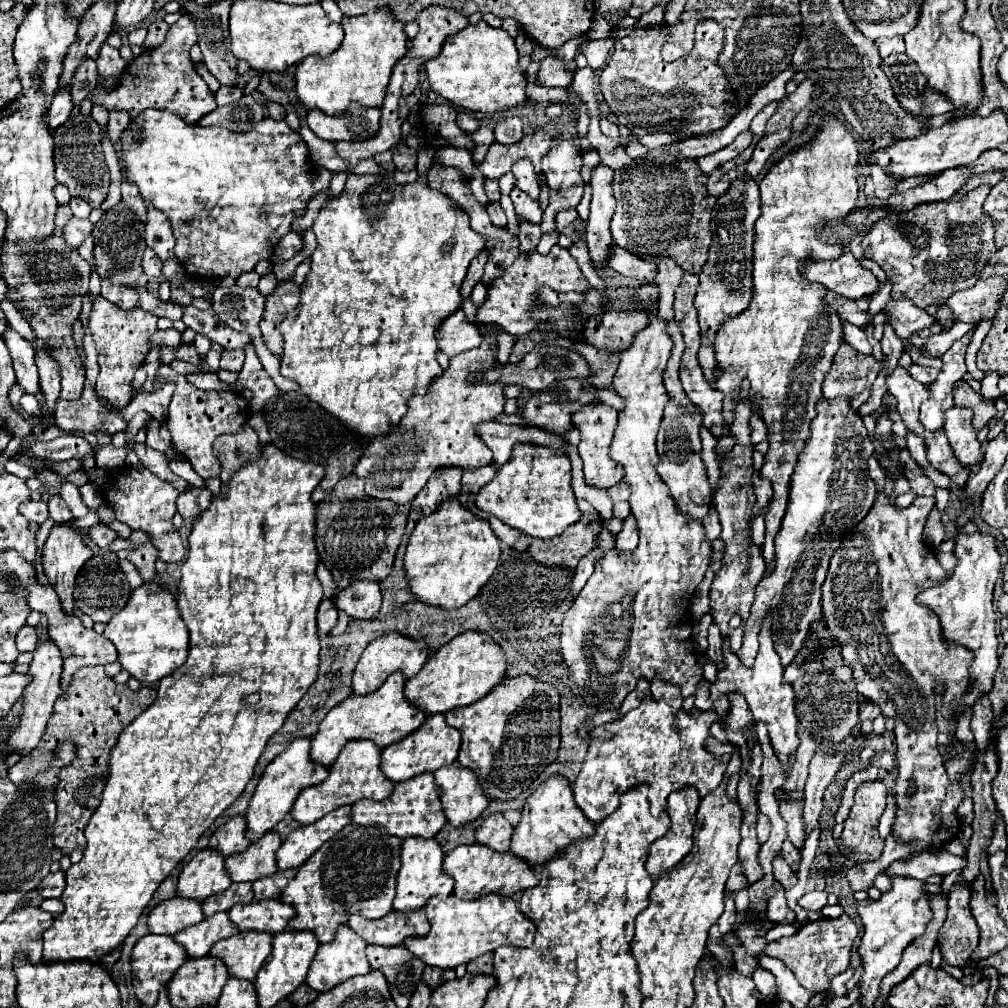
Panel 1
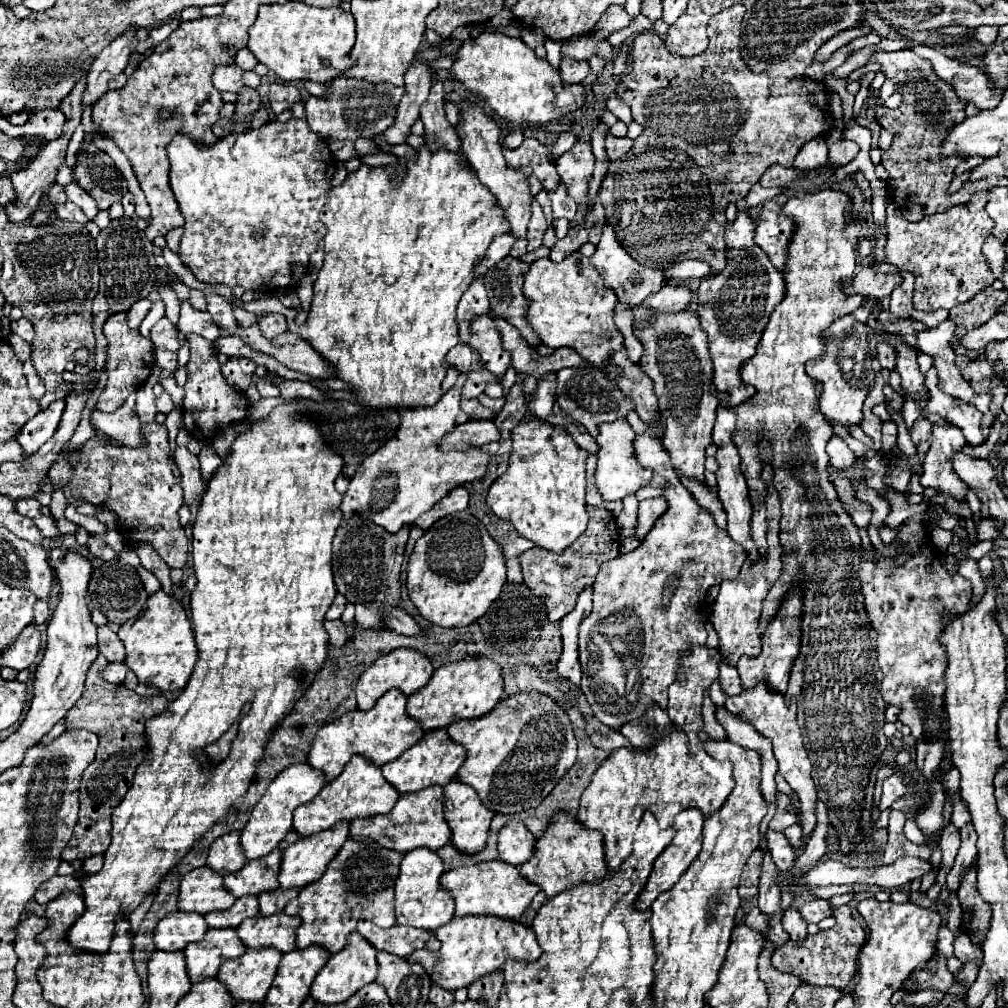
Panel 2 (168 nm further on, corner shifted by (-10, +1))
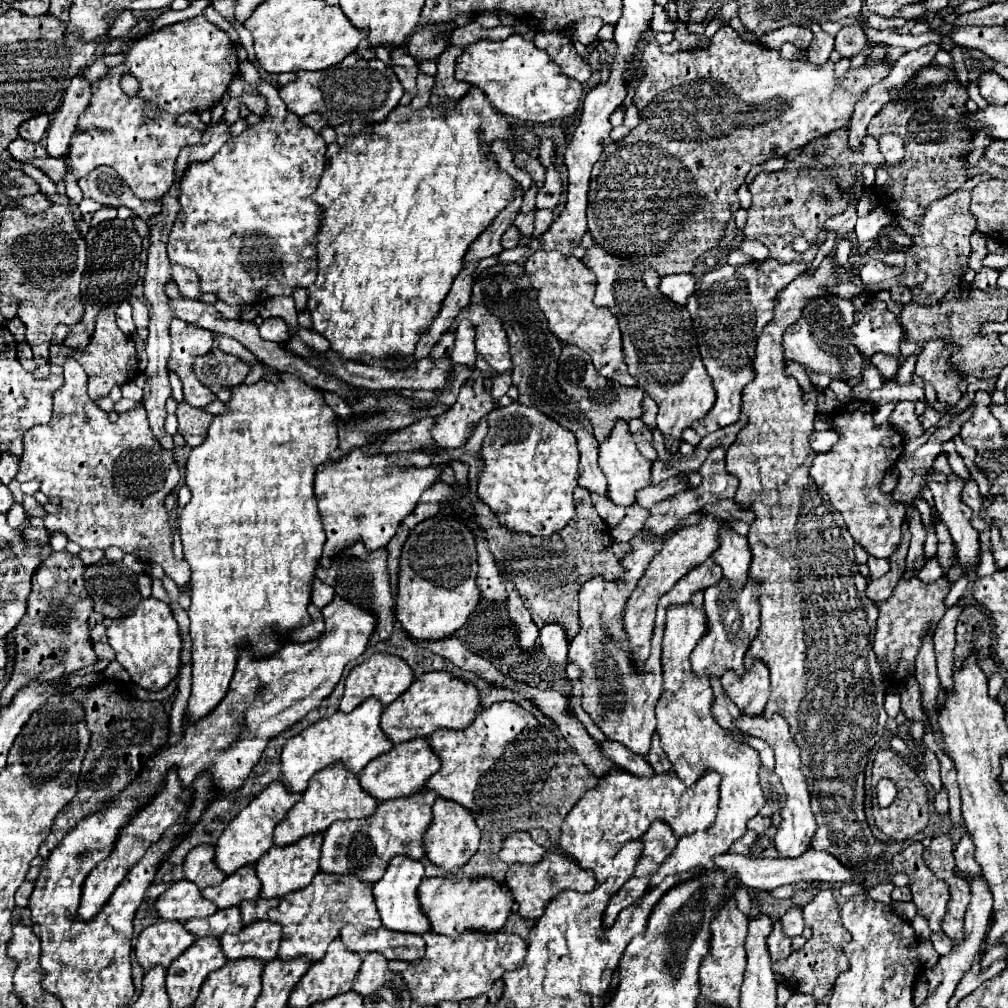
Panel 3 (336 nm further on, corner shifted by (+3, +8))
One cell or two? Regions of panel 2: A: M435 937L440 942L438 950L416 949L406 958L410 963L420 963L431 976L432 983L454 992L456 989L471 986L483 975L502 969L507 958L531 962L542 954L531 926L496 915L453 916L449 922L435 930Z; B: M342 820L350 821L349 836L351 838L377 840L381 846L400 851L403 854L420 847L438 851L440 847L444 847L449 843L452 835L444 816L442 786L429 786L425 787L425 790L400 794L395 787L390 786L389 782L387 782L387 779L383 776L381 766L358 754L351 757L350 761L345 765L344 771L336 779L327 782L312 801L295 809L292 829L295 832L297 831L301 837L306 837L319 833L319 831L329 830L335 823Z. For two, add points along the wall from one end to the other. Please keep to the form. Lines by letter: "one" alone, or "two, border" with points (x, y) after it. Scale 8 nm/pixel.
A: one
B: two, border (400, 794), (388, 812), (356, 817), (350, 821)

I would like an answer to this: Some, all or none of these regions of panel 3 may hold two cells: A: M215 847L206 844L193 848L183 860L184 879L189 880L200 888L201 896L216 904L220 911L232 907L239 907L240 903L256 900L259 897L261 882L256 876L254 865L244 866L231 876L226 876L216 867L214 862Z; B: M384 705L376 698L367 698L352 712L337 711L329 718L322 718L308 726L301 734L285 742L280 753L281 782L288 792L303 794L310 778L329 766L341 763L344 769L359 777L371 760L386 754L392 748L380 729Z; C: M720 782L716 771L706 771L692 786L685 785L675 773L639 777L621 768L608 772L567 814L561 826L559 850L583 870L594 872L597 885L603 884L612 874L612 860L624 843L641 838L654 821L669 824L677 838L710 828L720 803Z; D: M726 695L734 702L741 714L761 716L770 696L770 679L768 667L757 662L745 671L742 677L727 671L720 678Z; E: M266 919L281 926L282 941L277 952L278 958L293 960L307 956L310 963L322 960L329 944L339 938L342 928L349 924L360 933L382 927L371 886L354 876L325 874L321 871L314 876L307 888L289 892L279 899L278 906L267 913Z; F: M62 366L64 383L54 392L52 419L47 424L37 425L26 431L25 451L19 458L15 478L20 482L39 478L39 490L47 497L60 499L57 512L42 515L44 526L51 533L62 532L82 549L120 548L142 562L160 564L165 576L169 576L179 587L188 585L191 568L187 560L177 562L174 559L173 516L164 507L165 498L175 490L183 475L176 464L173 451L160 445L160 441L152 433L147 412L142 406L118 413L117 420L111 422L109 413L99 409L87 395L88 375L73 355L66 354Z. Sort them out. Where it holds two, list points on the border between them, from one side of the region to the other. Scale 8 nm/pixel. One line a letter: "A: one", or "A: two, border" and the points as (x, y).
A: two, border (227, 877), (215, 886), (204, 887), (200, 890)
B: one
C: one
D: one
E: one
F: one

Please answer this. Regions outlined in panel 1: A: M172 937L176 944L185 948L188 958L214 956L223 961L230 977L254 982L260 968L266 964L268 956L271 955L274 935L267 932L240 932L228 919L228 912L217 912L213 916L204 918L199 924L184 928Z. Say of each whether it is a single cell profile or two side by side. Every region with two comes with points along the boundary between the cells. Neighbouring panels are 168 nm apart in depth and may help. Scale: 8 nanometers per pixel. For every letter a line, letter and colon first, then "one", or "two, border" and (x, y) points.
A: two, border (239, 932), (231, 937), (220, 939), (210, 949), (210, 954)

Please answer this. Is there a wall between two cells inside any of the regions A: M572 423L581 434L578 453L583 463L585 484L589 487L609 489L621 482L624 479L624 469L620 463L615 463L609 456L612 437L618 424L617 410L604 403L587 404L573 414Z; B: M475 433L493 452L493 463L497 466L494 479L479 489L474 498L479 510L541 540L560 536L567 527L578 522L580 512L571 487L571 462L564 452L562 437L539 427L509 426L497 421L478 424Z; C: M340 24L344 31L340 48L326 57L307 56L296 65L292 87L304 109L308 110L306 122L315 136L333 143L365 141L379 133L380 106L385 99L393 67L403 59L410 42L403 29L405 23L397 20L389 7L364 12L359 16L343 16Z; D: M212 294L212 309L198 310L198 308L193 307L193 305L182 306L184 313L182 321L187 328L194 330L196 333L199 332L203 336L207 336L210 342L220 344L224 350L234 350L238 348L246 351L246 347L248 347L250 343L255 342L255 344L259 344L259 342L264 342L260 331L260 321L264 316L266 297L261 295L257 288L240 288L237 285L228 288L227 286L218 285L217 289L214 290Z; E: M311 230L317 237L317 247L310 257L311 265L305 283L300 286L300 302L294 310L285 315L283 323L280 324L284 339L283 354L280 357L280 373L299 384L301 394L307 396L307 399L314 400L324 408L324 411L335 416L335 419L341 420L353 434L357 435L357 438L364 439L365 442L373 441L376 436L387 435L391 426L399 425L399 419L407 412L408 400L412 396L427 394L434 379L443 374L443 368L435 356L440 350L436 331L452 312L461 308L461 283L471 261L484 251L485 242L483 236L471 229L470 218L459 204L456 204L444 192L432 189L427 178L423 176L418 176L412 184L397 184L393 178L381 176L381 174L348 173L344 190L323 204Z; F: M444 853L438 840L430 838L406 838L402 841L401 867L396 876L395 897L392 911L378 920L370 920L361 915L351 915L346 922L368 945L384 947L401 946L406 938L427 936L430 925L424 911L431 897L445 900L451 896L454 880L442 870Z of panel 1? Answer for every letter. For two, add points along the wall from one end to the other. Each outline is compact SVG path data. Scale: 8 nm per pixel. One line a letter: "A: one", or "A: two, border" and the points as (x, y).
A: one
B: two, border (563, 451), (532, 442), (517, 442), (511, 450), (510, 458), (497, 467)
C: two, border (379, 108), (351, 102), (336, 115), (329, 115), (315, 107), (308, 111)
D: two, border (213, 308), (215, 314), (224, 323), (235, 330), (245, 332), (252, 341)
E: one
F: two, border (423, 909), (407, 911), (392, 911)

